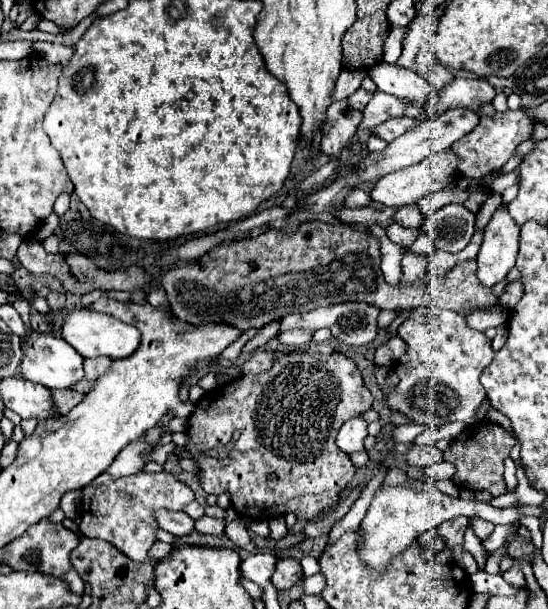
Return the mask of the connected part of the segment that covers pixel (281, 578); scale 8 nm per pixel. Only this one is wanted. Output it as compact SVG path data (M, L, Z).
M288 557L288 559L278 559L276 571L272 575L272 583L276 589L290 589L294 583L302 579L302 565L298 559Z

